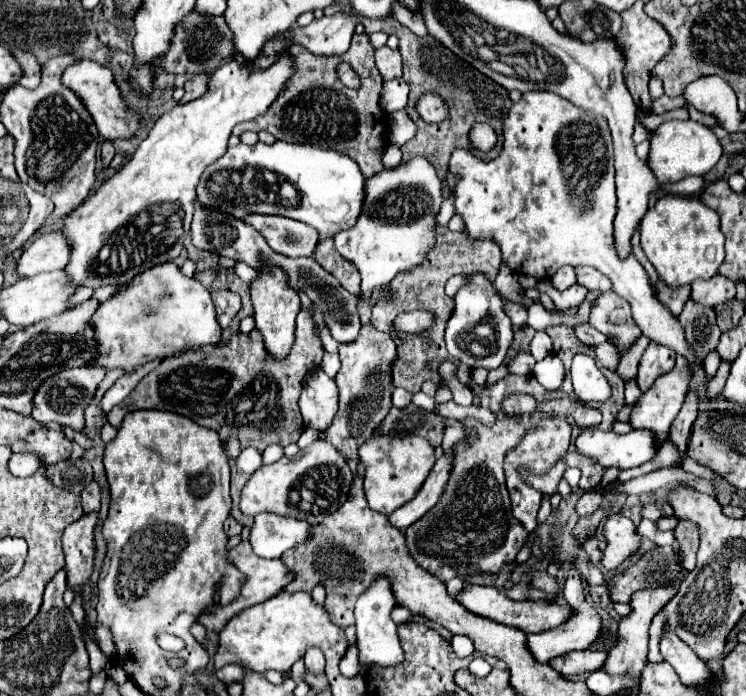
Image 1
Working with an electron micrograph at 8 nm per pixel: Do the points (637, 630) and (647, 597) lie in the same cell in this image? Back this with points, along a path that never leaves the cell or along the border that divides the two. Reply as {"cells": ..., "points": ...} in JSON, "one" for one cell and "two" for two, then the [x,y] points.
{"cells":"one","points":[[644,614]]}

